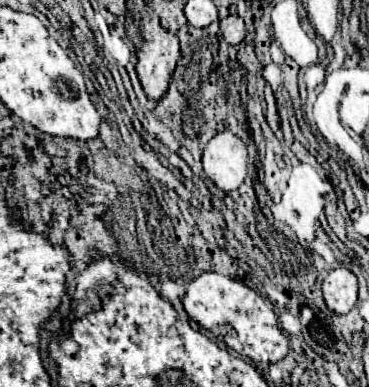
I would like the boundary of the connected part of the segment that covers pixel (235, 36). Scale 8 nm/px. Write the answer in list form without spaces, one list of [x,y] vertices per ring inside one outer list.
[[[228,16],[220,22],[222,36],[228,44],[240,44],[246,38],[246,26],[240,16]]]

